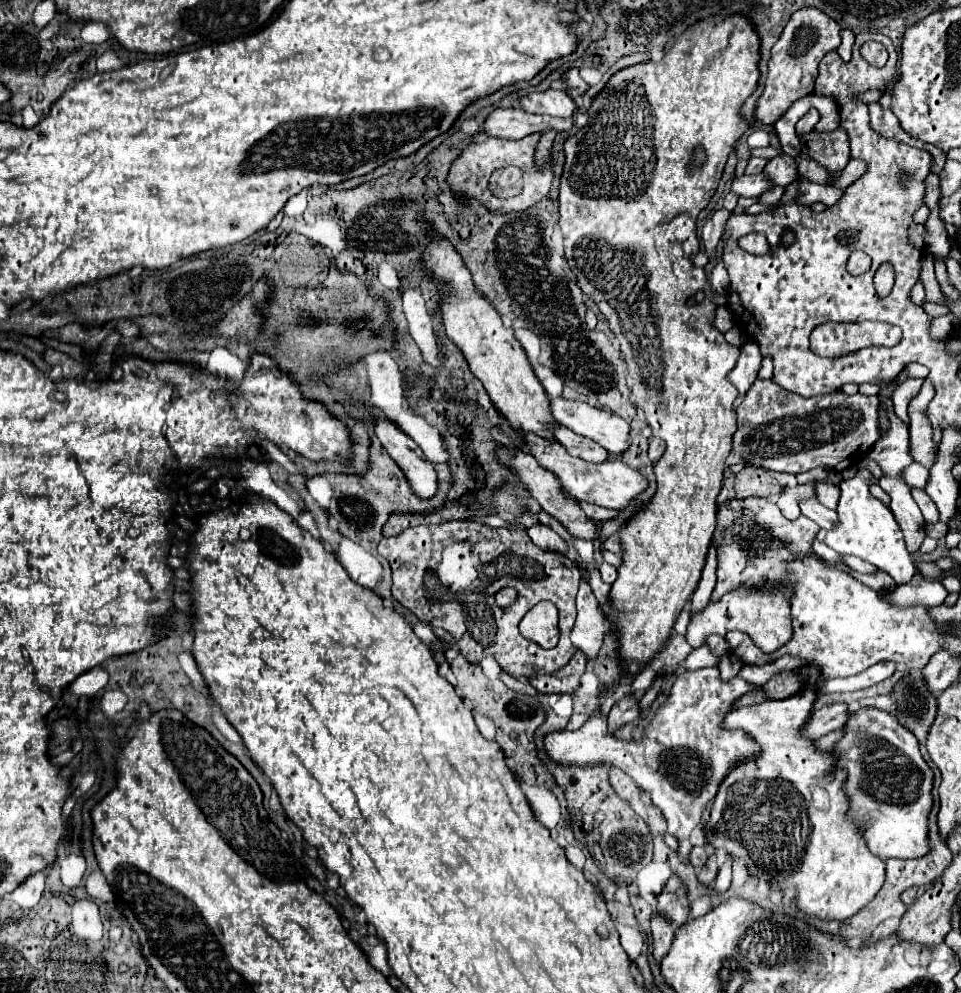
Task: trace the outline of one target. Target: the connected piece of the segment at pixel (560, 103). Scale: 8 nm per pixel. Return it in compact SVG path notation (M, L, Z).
M547 89L541 93L529 93L525 97L519 97L517 103L527 113L539 113L539 115L553 115L553 117L571 117L575 111L575 101L559 89Z

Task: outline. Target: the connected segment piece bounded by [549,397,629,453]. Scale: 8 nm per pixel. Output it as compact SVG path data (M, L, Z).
M563 397L551 399L549 405L555 421L583 437L593 439L609 453L621 453L629 447L629 423L619 415L593 407L585 401Z

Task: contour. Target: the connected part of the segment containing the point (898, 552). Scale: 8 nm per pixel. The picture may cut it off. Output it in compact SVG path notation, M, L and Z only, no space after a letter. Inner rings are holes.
M859 469L855 477L845 479L841 483L841 499L839 499L839 525L835 529L819 529L817 539L831 549L835 549L841 555L857 555L873 565L877 565L881 571L889 573L897 585L907 583L913 573L915 565L911 559L911 553L905 547L903 533L899 529L899 523L893 515L893 511L883 505L877 497L871 495L869 485L873 481L873 473L869 469Z

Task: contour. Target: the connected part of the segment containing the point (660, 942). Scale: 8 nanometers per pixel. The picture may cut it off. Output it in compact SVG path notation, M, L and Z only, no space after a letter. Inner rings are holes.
M653 913L651 915L651 937L653 937L653 959L661 963L663 957L671 949L675 931L671 929L671 925L667 925L667 921L663 921L663 917Z

